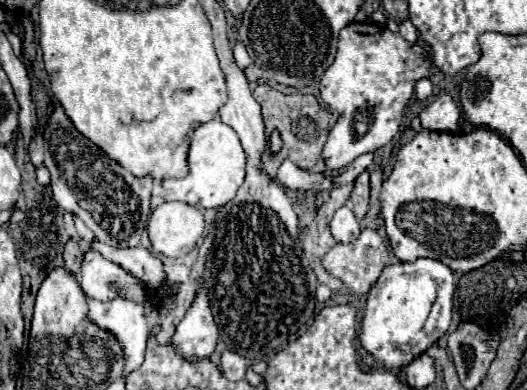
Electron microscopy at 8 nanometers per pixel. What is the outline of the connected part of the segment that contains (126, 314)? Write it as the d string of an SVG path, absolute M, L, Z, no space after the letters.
M116 297L114 301L102 303L96 299L88 299L88 307L90 307L90 321L94 321L96 325L100 325L102 329L108 329L110 333L116 335L116 339L120 341L120 345L124 345L124 353L126 353L126 373L132 369L138 369L144 361L144 349L146 349L146 341L148 341L148 333L152 329L154 317L150 313L146 313L142 303L136 303L132 299L126 297Z

